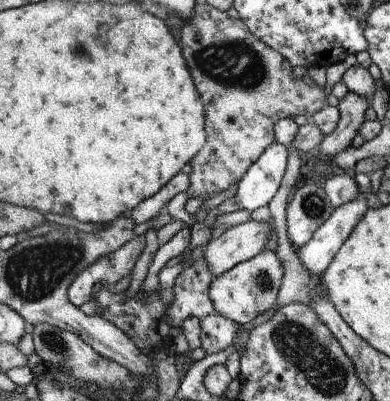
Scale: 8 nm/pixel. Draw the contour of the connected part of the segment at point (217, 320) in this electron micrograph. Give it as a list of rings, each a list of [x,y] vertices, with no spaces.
[[[214,313],[201,320],[201,345],[207,354],[217,354],[234,344],[240,326],[222,314]]]

